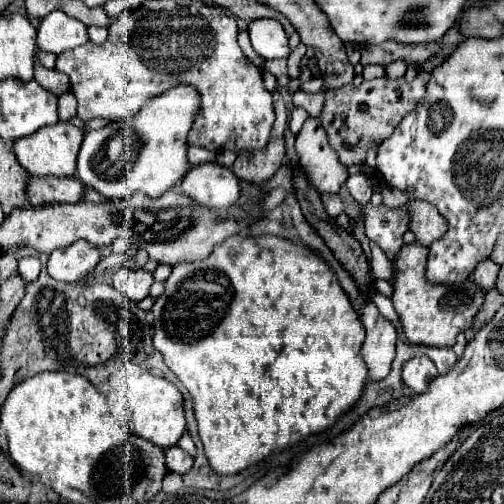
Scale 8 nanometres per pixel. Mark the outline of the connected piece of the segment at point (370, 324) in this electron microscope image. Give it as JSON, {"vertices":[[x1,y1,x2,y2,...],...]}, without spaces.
{"vertices":[[371,301,361,305,361,321,367,333,361,353,369,369,369,379,385,379,391,371,391,361,395,357,397,329,379,313,375,303]]}

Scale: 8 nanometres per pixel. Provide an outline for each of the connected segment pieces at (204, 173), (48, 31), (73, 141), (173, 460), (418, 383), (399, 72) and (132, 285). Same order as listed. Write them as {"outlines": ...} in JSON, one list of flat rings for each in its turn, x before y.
{"outlines":[[[201,163,189,169,181,191,207,209,229,209,239,199,239,179,229,167]],[[51,11,39,23,37,45,41,51,59,55,87,41,89,41,87,27,73,17,67,17,63,11]],[[55,123,49,127,39,129,33,135,21,137,13,143,13,153,17,157,17,163,31,173,31,177,71,177,75,173,75,159,79,153,79,147,83,143,83,129,77,129,71,123]],[[169,447,169,449,165,449,165,465,169,471,183,475,193,467,193,459,183,449]],[[417,355,407,363,403,363,403,383,413,393,427,391,427,383,431,383,435,375,437,375,437,367,431,363,427,355]],[[399,59,399,61,395,61,395,63,391,63,387,67,387,77,389,79,399,79,399,77,405,75,405,71,407,71,407,61,405,59]],[[119,267,111,275,113,287,127,299,131,301,141,301,149,295,149,287,153,283,153,275,143,269,133,269,133,267]]]}

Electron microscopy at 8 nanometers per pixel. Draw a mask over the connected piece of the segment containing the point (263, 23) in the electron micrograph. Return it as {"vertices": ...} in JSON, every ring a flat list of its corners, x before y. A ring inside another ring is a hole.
{"vertices":[[257,19,249,23,249,39,253,49,265,59,281,59,289,57,291,49,287,45,289,37,283,27,275,19]]}

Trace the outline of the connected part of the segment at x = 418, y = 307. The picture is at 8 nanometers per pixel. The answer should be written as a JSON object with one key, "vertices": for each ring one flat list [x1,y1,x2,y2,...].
{"vertices":[[409,243,401,249,395,261,395,293,391,297,395,311,401,317,403,333,419,345,429,347,453,347,459,331,465,331,473,325,473,317,485,301,485,291,467,279,463,283,431,283,427,279,427,255,429,247,421,243]]}

